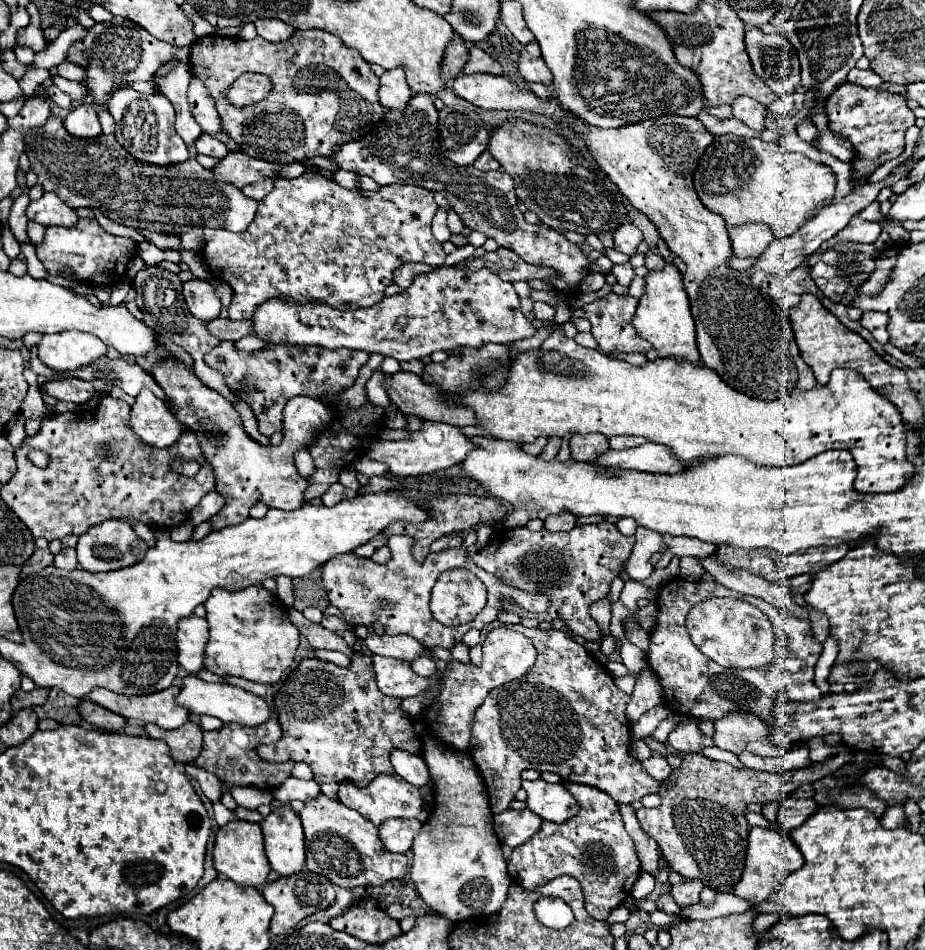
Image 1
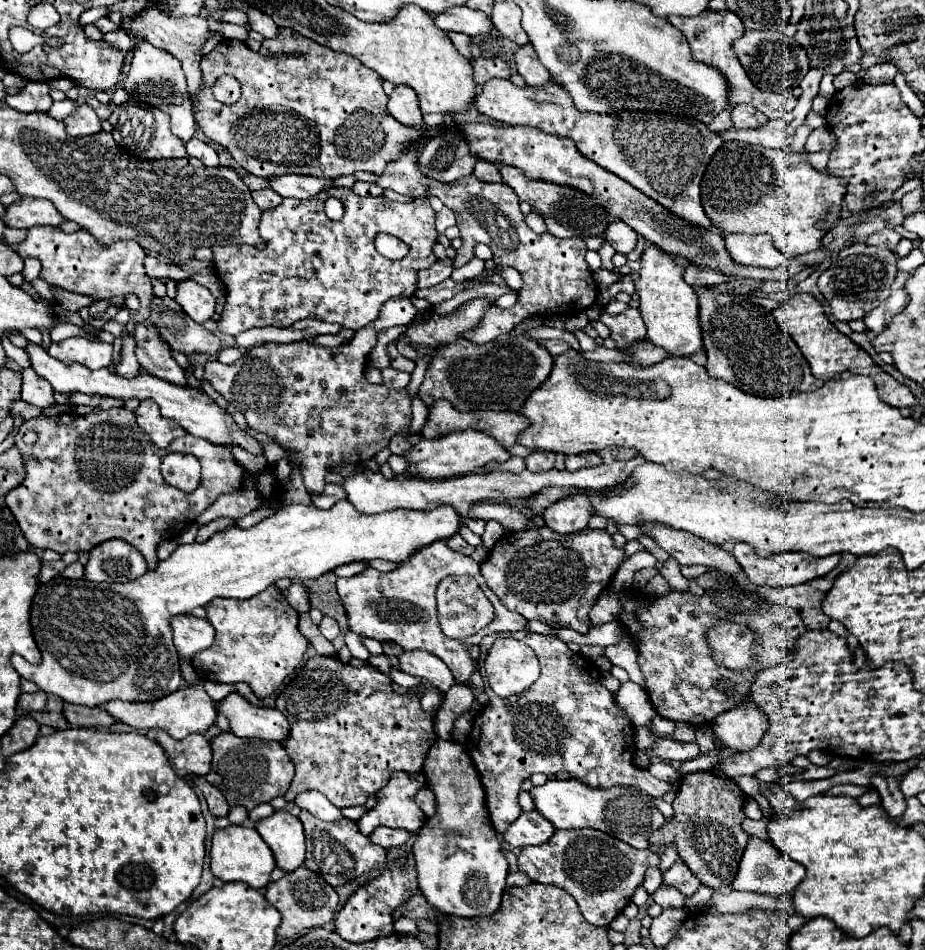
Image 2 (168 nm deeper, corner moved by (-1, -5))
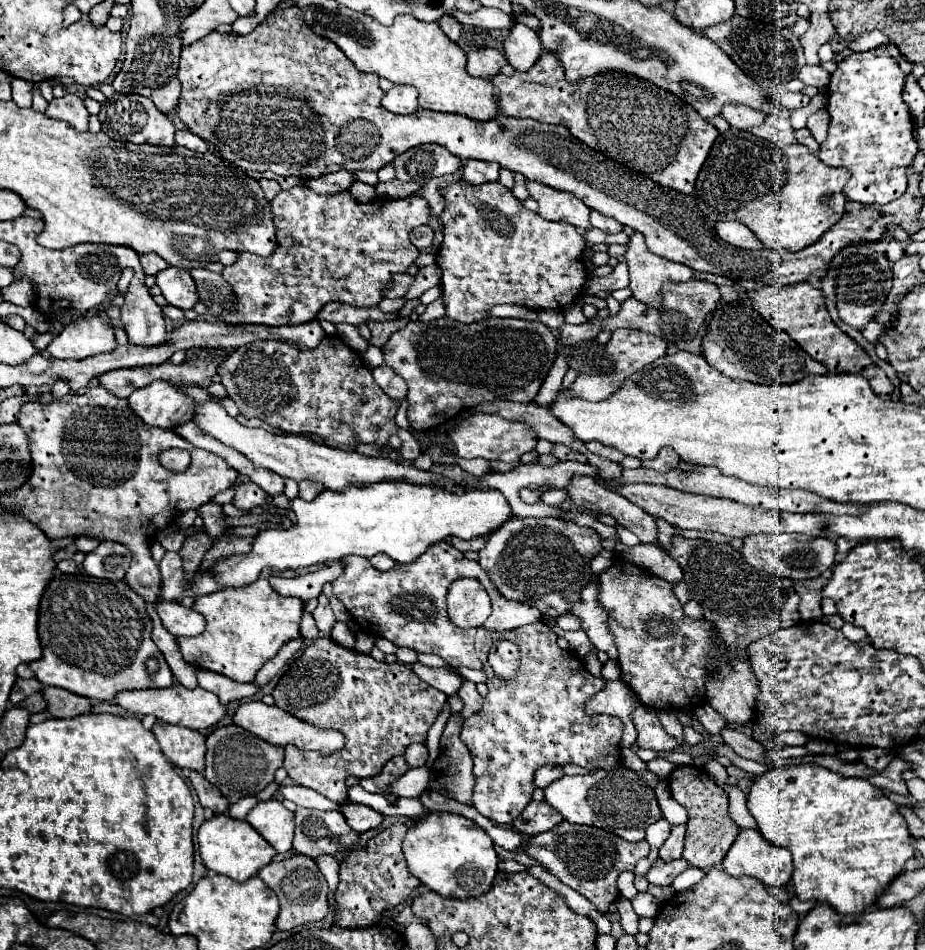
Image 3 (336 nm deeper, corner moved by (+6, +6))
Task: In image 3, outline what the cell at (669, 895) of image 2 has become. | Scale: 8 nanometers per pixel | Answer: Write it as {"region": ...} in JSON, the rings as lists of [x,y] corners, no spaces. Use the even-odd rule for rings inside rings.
{"region":[[[661,859],[655,861],[655,865],[649,869],[649,873],[645,875],[649,883],[653,885],[671,885],[675,881],[675,877],[687,867],[685,859],[673,861],[673,863],[665,863]]]}

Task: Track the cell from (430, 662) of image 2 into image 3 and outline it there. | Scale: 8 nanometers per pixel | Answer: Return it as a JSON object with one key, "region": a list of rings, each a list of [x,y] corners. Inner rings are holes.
{"region":[[[411,663],[411,669],[415,671],[417,677],[421,677],[421,681],[429,683],[431,687],[443,691],[447,697],[455,695],[461,687],[461,677],[453,671],[447,671],[447,669],[437,669],[437,667],[427,667],[423,663]]]}

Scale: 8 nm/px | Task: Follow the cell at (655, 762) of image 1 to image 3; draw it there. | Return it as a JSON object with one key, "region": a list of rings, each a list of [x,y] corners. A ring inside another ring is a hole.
{"region":[[[657,757],[657,759],[651,759],[649,763],[647,763],[647,769],[651,771],[651,773],[655,773],[655,775],[661,775],[661,777],[669,777],[671,775],[671,771],[675,769],[675,765],[673,763],[669,763],[667,759],[661,759],[661,757]]]}

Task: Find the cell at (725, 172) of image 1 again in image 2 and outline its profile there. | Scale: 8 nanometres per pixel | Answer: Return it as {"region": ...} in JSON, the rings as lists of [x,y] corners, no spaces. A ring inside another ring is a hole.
{"region":[[[724,142],[712,156],[706,174],[702,178],[702,206],[710,222],[726,232],[744,234],[770,234],[776,248],[786,256],[800,256],[816,250],[822,244],[824,234],[834,226],[842,210],[846,194],[844,178],[836,178],[812,168],[804,152],[794,150],[768,150],[744,142]]]}

